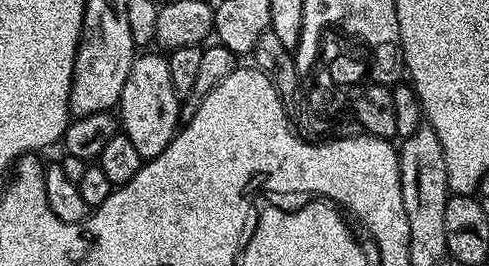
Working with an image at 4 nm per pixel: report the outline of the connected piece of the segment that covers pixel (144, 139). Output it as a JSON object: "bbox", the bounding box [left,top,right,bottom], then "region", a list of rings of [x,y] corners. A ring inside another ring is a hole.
{"bbox":[116,54,180,161],"region":[[[150,54],[139,55],[132,70],[128,70],[128,82],[124,82],[124,90],[120,94],[116,109],[121,131],[128,138],[132,138],[143,161],[159,156],[170,145],[170,140],[180,128],[180,98],[172,86],[172,74],[168,74],[168,59],[165,55],[146,55]]]}

